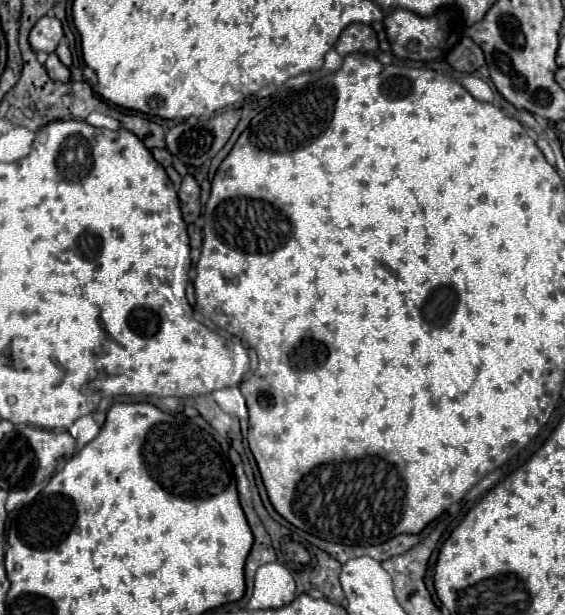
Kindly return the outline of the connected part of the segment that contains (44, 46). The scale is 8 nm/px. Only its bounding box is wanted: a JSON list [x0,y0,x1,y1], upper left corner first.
[29,17,63,53]

